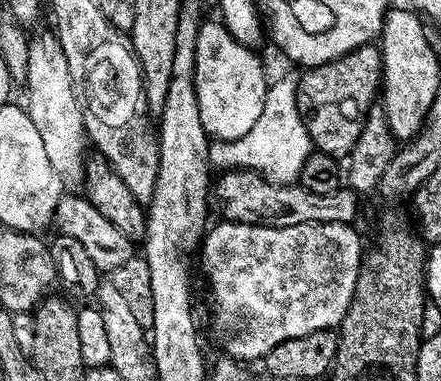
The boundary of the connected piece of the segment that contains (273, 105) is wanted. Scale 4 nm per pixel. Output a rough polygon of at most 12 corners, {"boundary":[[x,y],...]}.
{"boundary":[[301,73],[268,87],[252,128],[211,141],[218,170],[293,185],[314,147],[297,108]]}

